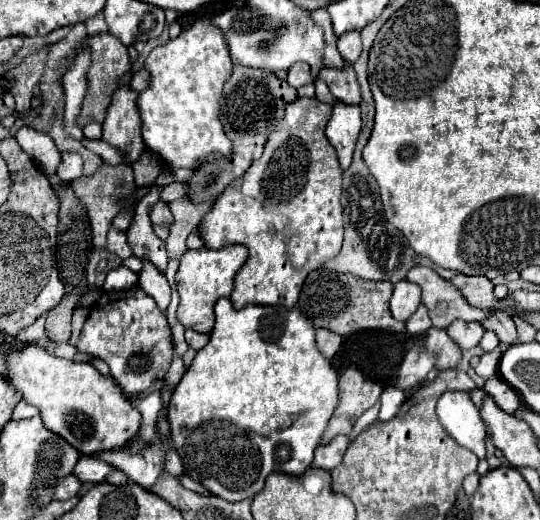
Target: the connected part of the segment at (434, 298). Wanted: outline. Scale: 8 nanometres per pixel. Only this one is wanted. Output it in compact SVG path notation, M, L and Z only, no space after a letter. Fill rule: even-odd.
M414 267L408 271L406 279L420 285L422 305L428 309L432 325L438 329L446 329L456 319L484 321L484 317L496 313L496 309L476 309L476 305L468 305L464 295L434 269Z

